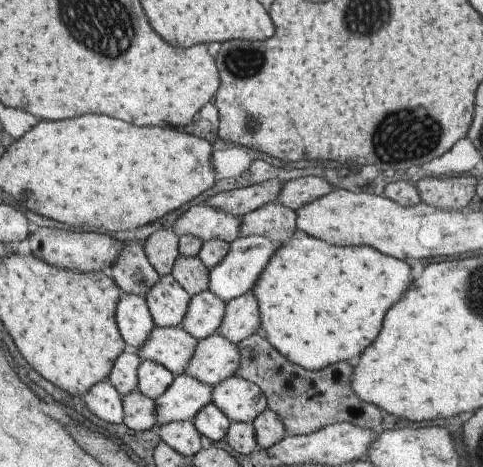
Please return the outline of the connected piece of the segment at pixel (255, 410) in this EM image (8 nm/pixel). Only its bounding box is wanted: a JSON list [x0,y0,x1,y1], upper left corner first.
[211,375,269,424]

